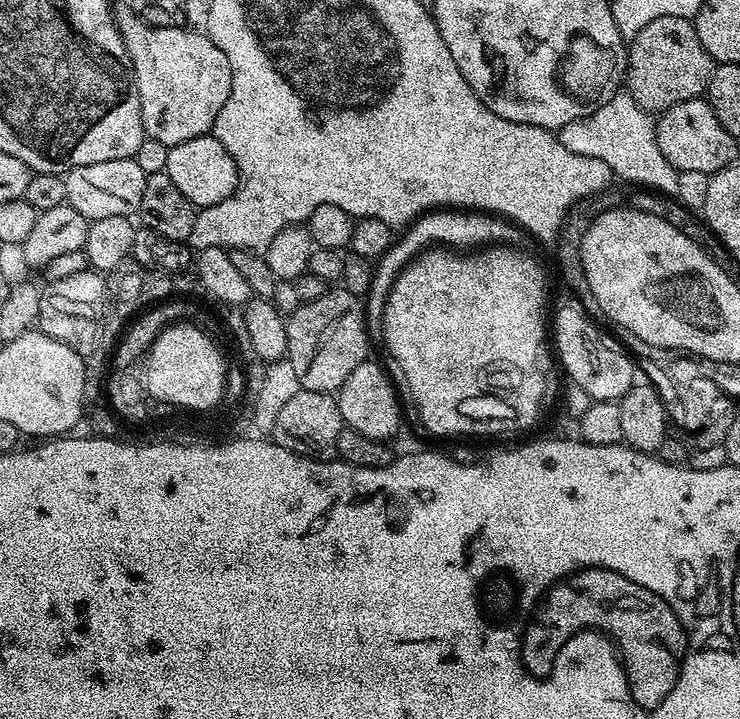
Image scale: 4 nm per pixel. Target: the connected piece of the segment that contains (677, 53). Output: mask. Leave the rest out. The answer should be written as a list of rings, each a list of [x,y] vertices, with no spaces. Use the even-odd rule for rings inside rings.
[[[659,16],[654,22],[646,22],[642,30],[627,45],[628,70],[626,73],[626,91],[629,96],[642,106],[649,114],[659,114],[678,102],[694,100],[705,95],[708,79],[714,67],[714,61],[710,54],[698,42],[696,25],[686,16]]]

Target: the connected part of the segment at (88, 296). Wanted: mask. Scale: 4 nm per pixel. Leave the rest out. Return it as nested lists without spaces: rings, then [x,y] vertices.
[[[95,270],[73,274],[71,278],[53,280],[43,285],[38,310],[38,328],[50,338],[70,346],[85,358],[96,348],[96,331],[106,312],[105,277]]]

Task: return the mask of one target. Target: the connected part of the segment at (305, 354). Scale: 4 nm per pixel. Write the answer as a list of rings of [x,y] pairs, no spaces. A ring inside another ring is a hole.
[[[343,286],[326,290],[322,298],[297,303],[286,320],[287,359],[298,374],[301,388],[315,392],[339,393],[342,382],[362,361],[369,359],[370,341],[361,297],[350,294]]]

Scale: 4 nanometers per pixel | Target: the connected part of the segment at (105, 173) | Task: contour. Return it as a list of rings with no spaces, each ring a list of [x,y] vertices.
[[[135,158],[78,166],[65,172],[63,178],[66,182],[66,203],[90,222],[115,216],[135,217],[140,210],[142,190],[146,190],[146,176]]]

